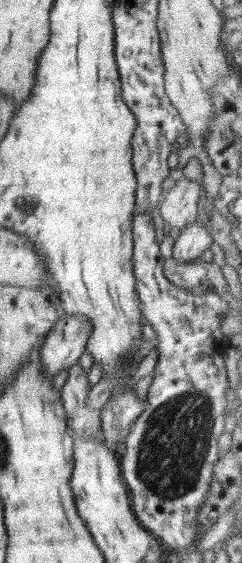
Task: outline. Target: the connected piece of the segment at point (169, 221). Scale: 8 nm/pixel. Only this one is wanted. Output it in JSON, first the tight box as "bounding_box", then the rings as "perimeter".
{"bounding_box":[159,177,200,238],"perimeter":[[[185,177],[176,181],[174,187],[165,194],[159,211],[166,223],[165,231],[170,232],[173,238],[196,222],[199,198],[200,185],[194,179]]]}

